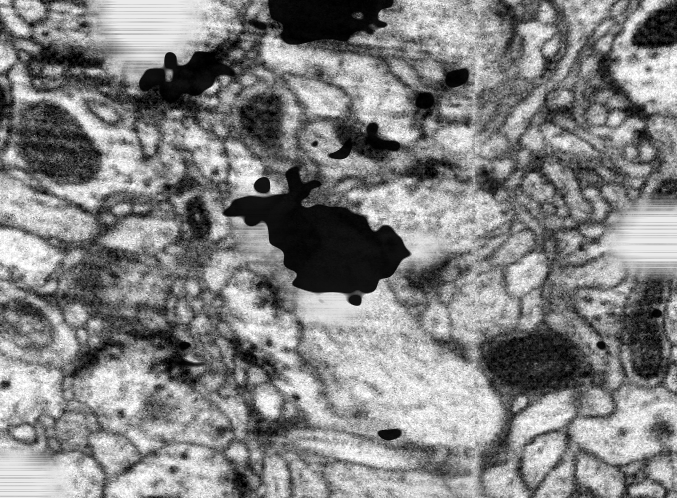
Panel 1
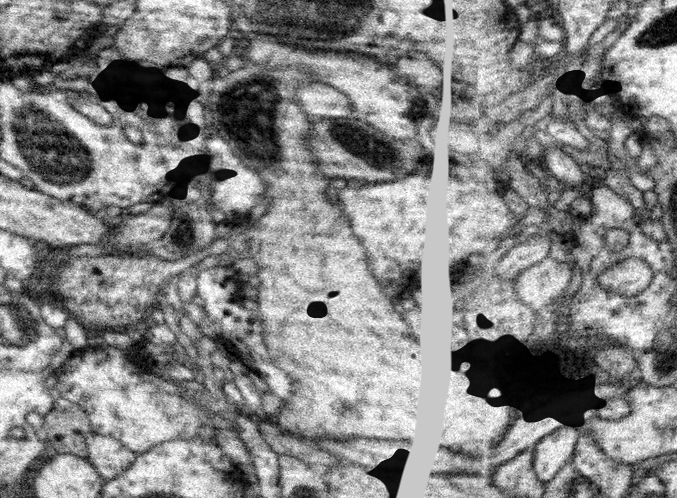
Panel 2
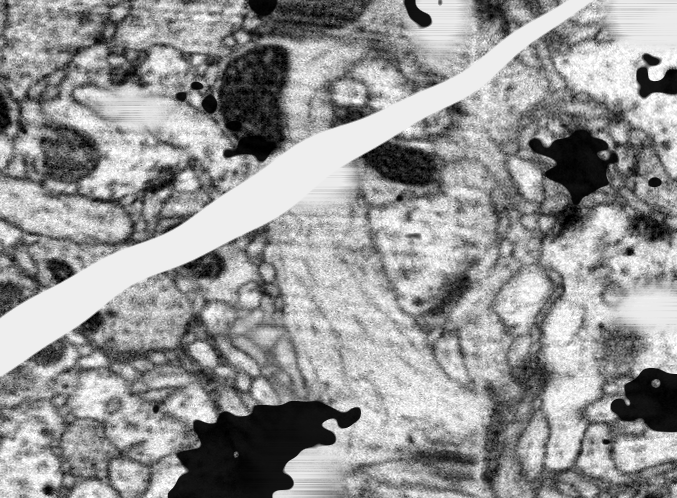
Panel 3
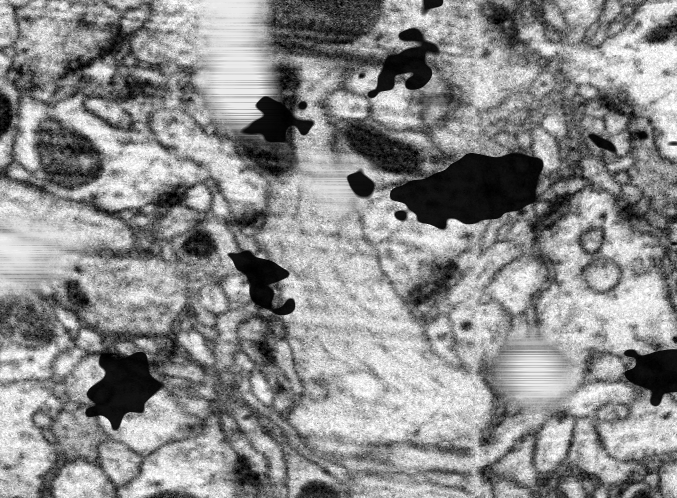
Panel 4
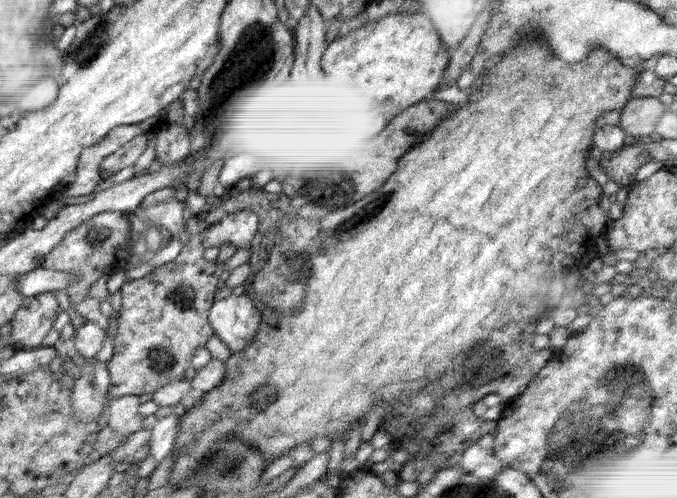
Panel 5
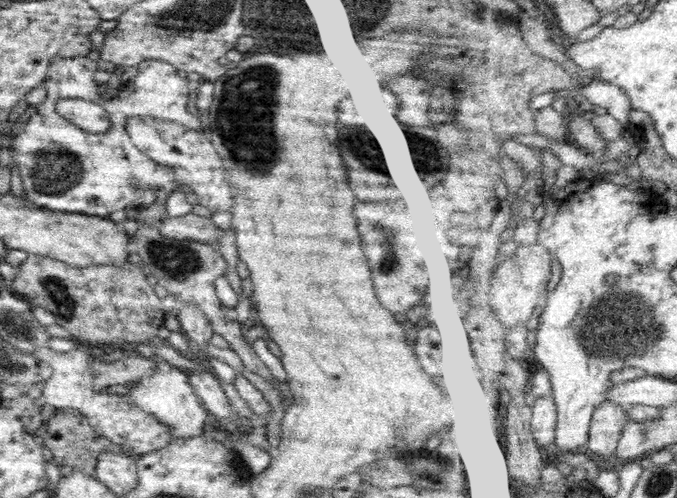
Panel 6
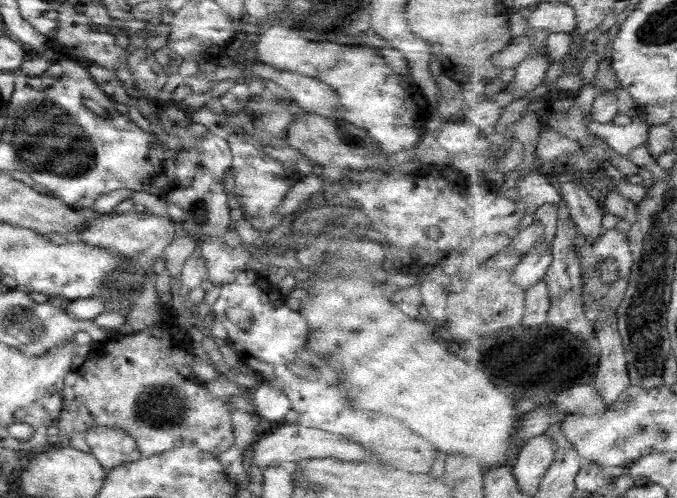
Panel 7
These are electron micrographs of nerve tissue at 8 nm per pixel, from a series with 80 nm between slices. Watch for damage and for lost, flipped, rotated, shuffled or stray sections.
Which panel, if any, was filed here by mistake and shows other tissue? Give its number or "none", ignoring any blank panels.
5

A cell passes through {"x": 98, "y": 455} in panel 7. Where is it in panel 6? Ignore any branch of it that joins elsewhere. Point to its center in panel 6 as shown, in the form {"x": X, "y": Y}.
{"x": 117, "y": 472}

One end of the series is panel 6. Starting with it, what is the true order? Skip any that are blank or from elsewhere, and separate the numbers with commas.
6, 3, 4, 2, 1, 7

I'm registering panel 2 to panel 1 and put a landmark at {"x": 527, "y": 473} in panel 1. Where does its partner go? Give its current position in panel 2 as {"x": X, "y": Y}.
{"x": 533, "y": 474}

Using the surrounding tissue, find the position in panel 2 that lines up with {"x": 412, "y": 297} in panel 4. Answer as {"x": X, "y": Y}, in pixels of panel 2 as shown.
{"x": 397, "y": 295}

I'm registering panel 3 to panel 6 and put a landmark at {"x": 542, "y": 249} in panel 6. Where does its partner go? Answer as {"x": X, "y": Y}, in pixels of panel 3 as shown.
{"x": 542, "y": 265}

